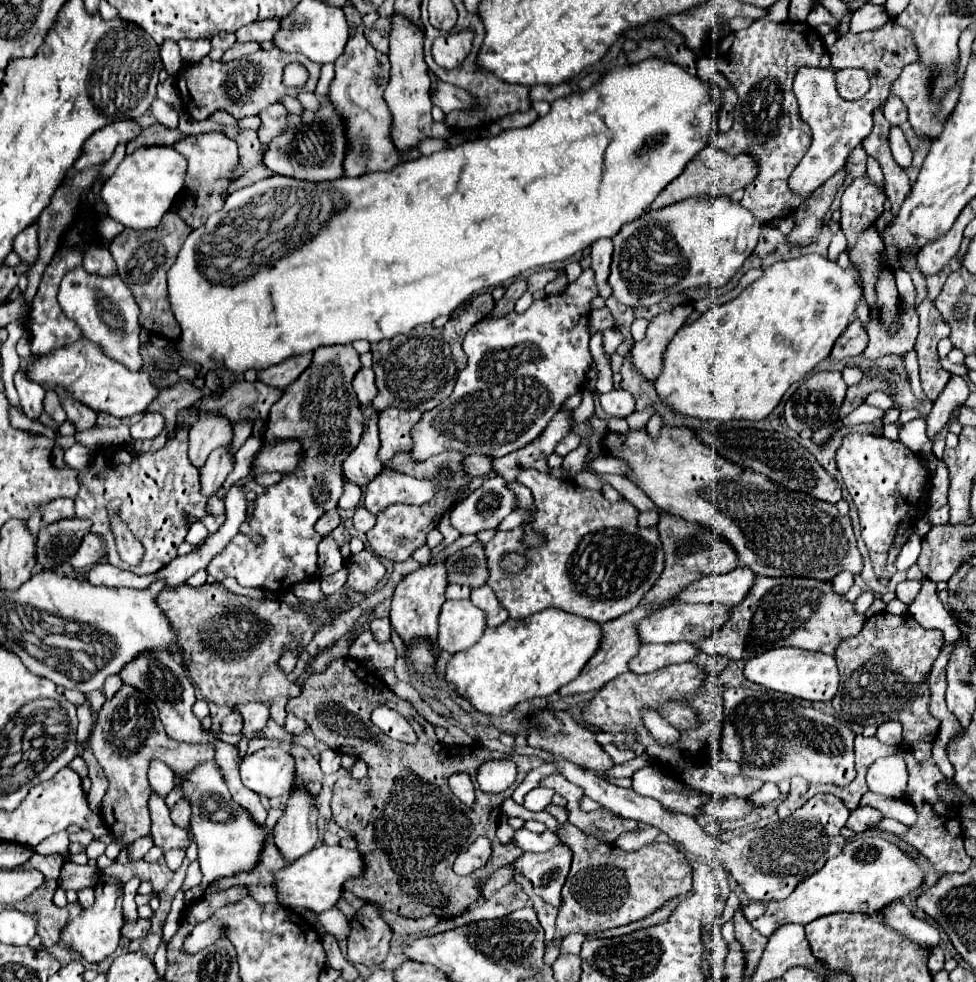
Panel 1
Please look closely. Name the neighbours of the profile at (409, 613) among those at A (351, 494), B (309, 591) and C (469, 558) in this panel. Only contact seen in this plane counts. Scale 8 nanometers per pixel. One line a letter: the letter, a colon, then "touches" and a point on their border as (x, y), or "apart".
A: apart
B: apart
C: touches (447, 571)

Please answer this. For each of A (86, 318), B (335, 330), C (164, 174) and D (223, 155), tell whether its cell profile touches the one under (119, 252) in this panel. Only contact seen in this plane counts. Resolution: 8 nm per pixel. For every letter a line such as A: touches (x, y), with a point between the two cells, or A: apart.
A: touches (133, 296)
B: touches (167, 286)
C: touches (147, 228)
D: touches (181, 219)

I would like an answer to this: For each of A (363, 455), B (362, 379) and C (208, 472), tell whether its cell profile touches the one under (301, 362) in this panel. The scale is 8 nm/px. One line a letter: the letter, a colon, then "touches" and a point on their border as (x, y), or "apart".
A: apart
B: apart
C: apart

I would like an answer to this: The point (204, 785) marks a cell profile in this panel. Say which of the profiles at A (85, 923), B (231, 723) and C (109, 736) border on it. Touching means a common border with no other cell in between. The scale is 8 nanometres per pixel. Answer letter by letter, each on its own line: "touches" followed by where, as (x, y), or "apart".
A: apart
B: apart
C: touches (194, 769)

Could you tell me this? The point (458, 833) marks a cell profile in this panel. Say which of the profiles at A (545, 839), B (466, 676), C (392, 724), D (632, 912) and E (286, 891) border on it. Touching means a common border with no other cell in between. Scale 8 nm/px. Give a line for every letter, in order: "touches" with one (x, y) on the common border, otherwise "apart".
A: touches (518, 845)
B: apart
C: touches (388, 734)
D: touches (502, 803)
E: touches (363, 868)

